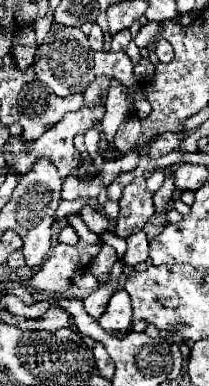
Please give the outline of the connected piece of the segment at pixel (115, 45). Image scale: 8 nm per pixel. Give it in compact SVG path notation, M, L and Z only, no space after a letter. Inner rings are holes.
M123 29L123 31L115 33L115 35L113 35L113 41L111 41L111 51L121 51L121 49L125 49L131 39L133 39L133 37L131 37L129 29Z

